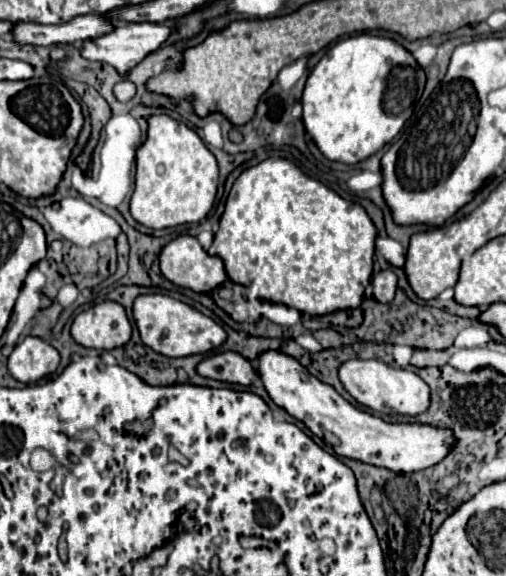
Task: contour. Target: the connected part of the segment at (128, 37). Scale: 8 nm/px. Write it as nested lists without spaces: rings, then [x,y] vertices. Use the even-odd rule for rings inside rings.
[[[136,22],[118,24],[118,26],[114,26],[108,34],[102,34],[102,36],[98,36],[98,38],[92,38],[92,40],[82,42],[80,54],[82,54],[86,60],[108,62],[108,64],[112,64],[120,74],[128,74],[128,70],[134,68],[146,54],[158,50],[158,48],[162,46],[162,42],[168,38],[168,34],[170,34],[170,28],[158,26],[158,24],[150,24],[150,22],[142,22],[142,24],[136,24]]]

